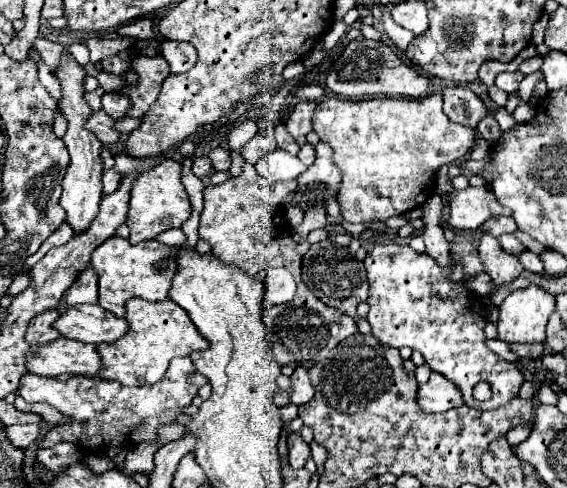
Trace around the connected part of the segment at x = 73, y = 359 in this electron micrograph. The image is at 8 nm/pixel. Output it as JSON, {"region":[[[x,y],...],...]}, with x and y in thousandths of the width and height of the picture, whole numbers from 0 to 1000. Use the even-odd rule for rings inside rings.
{"region":[[[104,691],[83,711],[55,711],[48,723],[48,760],[62,768],[146,768],[168,773],[182,756],[171,707],[153,707]]]}

